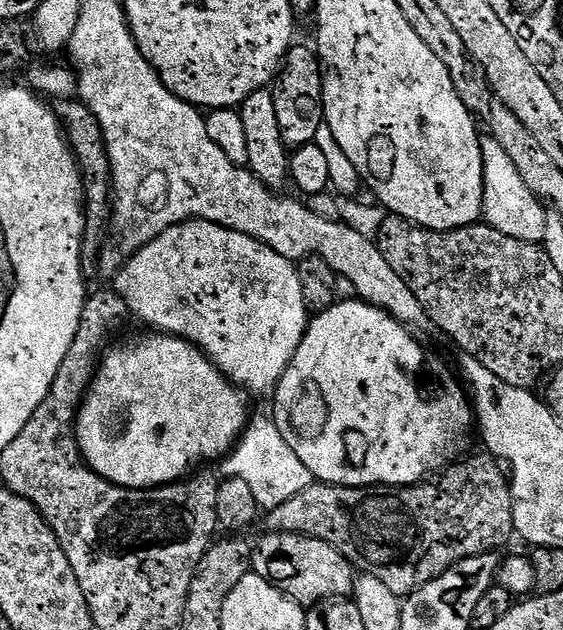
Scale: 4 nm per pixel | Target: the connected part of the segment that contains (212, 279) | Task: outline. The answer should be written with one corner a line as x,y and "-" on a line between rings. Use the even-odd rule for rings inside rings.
186,221
183,225
172,225
164,233
159,233
149,244
144,245
125,260
120,272
114,278
116,294
128,305
129,314
134,318
141,317
146,324
152,325
153,330
169,334
174,337
183,337
185,341
196,346
205,357
211,359
220,368
220,372
232,382
233,385
252,393
271,394
280,384
286,367
294,359
298,347
302,343
305,331
308,330
310,314
306,303
302,299
302,283
296,273
296,265
287,261
278,251
270,251
258,239
250,239
250,235
242,235
238,231
230,231
221,225
209,221

